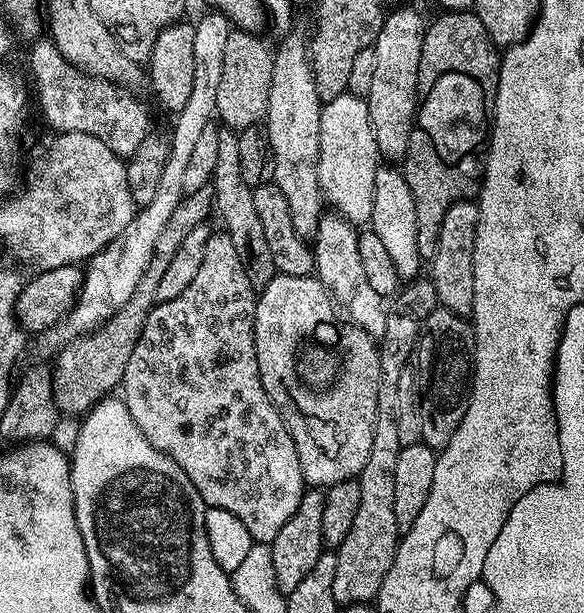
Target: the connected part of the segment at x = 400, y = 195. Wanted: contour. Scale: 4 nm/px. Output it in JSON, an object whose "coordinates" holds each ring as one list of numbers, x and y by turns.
{"coordinates":[[382,164,374,173,374,187,372,188,372,216,369,229,380,236,389,259,396,266,399,279,413,280,419,277,418,237,416,236,416,200,412,200,412,188,408,188,408,180,401,169,394,164]]}

